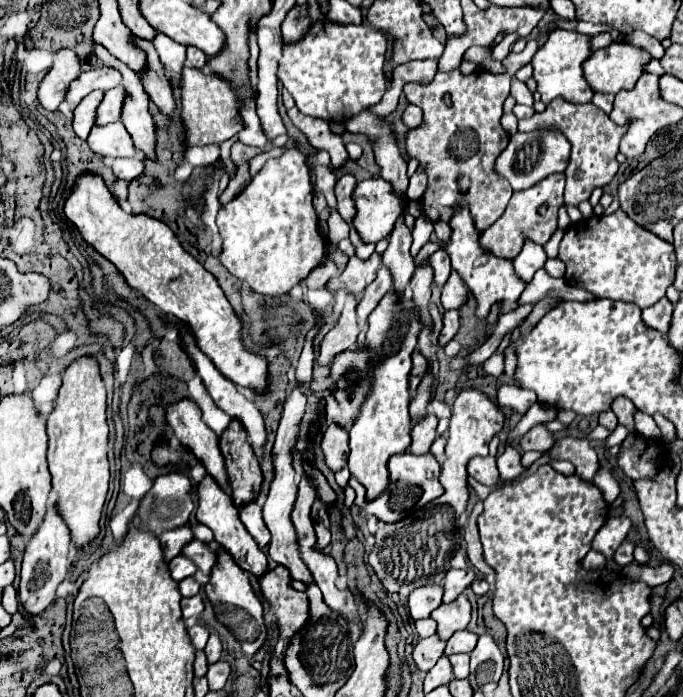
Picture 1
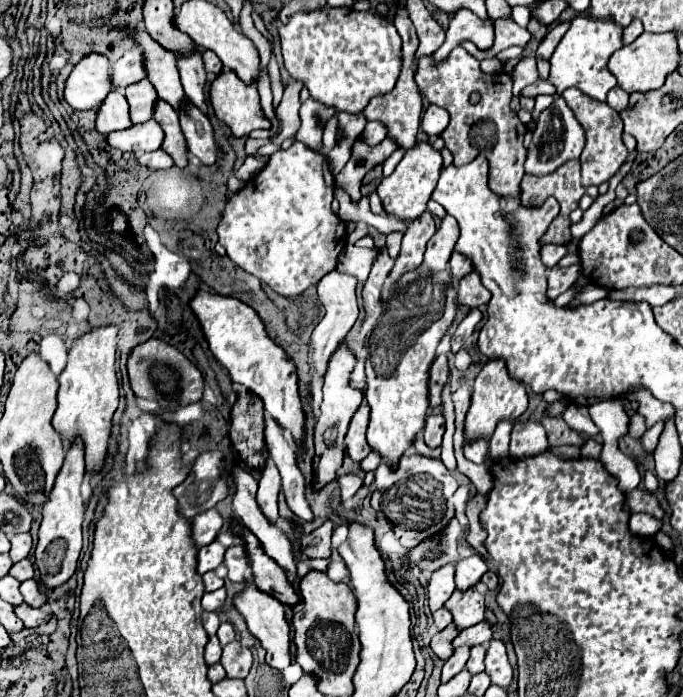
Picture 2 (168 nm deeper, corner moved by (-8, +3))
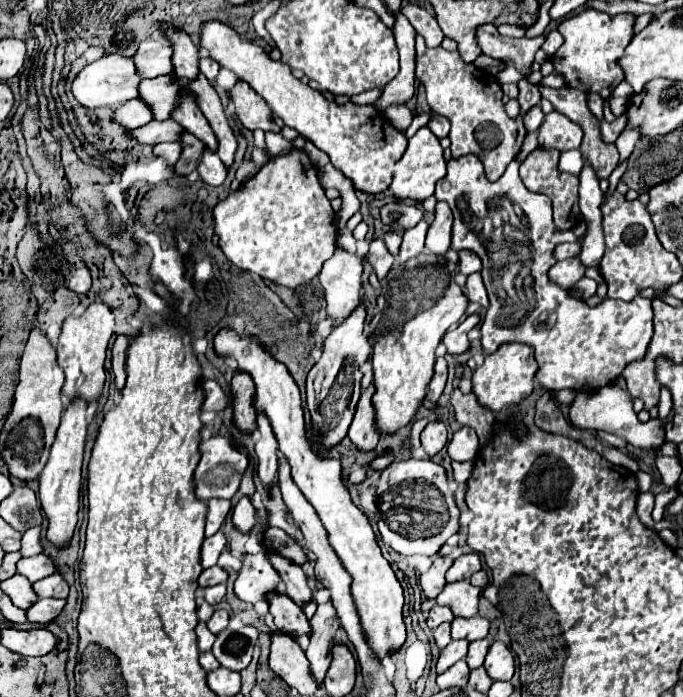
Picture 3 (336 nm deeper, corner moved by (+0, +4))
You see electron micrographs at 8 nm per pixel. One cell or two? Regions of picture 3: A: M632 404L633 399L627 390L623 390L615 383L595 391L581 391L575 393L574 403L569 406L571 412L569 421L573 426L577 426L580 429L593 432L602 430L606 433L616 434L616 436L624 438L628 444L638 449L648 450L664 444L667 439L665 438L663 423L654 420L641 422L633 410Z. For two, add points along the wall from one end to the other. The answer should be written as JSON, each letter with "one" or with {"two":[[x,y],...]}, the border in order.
{"A":"one"}

